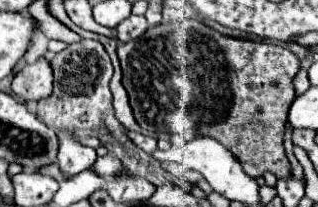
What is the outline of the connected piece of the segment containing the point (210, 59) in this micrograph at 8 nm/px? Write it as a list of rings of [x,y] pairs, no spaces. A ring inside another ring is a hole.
[[[191,18],[185,22],[161,22],[157,26],[149,26],[141,38],[127,44],[121,42],[117,46],[117,56],[129,104],[143,130],[153,134],[167,132],[165,116],[175,108],[195,122],[197,136],[211,136],[237,156],[247,176],[259,178],[265,170],[283,178],[291,176],[291,166],[283,150],[283,128],[289,106],[295,100],[293,78],[301,70],[301,62],[291,50],[265,42],[229,38]]]

